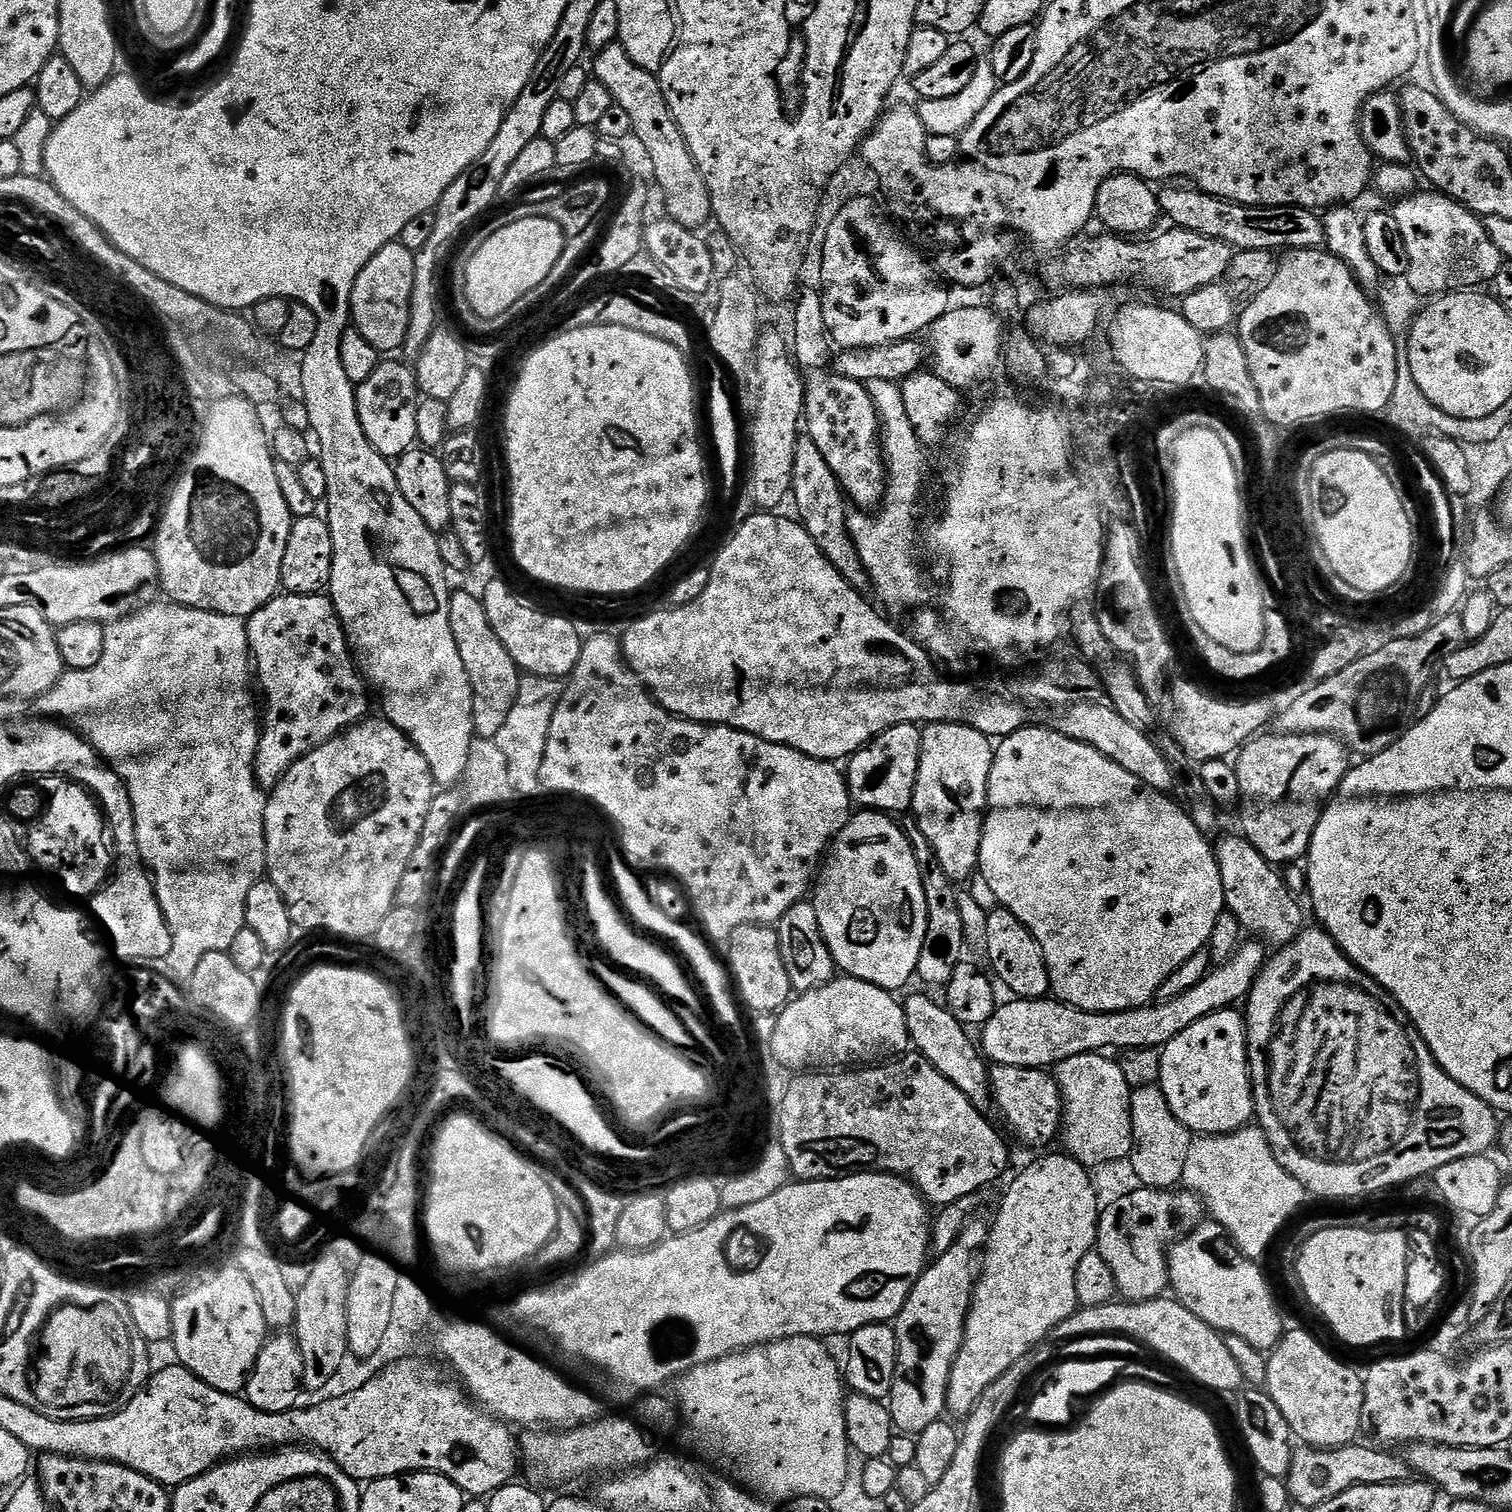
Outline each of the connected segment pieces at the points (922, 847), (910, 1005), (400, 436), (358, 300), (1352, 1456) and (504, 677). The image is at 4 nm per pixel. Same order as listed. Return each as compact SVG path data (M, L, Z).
M905 815L899 825L914 850L914 858L918 858L918 866L922 870L922 890L926 893L926 942L922 942L922 955L918 957L916 976L924 984L933 984L934 987L943 989L954 978L954 970L958 970L965 959L966 941L962 930L962 913L958 910L960 892L946 870L942 870L934 854L934 846L926 842L926 834L922 834L916 817Z
M912 996L903 1001L903 1006L911 1047L926 1057L934 1070L942 1074L942 1078L954 1082L954 1086L958 1086L958 1090L962 1090L962 1094L966 1094L966 1098L970 1098L970 1102L980 1112L991 1113L994 1101L992 1084L988 1080L990 1064L982 1055L977 1041L968 1037L969 1029L960 1024L943 1003L935 1004L928 996Z
M400 358L381 359L380 365L361 384L356 385L356 405L358 406L358 418L362 422L362 430L366 430L366 438L374 450L389 458L398 458L403 452L408 452L417 443L416 431L418 430L418 406L422 399L422 393L416 381L415 371L403 364Z
M399 242L387 244L358 274L352 291L352 319L355 331L358 331L382 354L396 354L404 347L406 330L410 322L410 298L414 290L416 257L406 246Z
M1361 1442L1347 1444L1345 1448L1310 1448L1300 1446L1293 1451L1288 1467L1286 1483L1288 1495L1293 1505L1301 1504L1305 1510L1322 1505L1337 1498L1351 1487L1378 1486L1407 1481L1410 1476L1407 1459L1395 1456L1395 1451L1380 1446L1367 1448Z
M456 592L450 595L450 630L454 630L454 642L462 654L462 662L468 671L468 680L472 684L472 701L474 702L474 726L479 739L495 741L498 730L516 705L516 696L520 693L520 677L514 658L498 642L490 618L486 618L483 599L472 592Z

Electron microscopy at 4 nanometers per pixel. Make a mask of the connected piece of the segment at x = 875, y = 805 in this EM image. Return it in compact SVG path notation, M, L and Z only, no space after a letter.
M899 724L883 732L881 736L873 738L870 743L865 744L847 761L848 792L861 809L885 814L897 814L896 812L904 814L911 809L912 799L916 793L918 766L920 765L920 733L921 729L915 724Z

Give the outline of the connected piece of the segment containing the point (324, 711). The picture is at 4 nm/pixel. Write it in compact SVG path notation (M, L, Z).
M277 594L269 604L247 617L246 623L248 651L252 654L254 676L262 697L262 727L260 745L256 751L256 781L260 783L261 788L271 790L278 786L278 782L282 782L294 762L298 762L318 746L330 742L340 733L347 732L369 715L369 689L354 659L354 653L348 646L348 636L344 632L338 610L332 605L331 596Z

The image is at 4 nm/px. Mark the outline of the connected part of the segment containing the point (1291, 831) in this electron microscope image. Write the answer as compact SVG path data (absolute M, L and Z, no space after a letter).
M1327 732L1268 735L1261 734L1249 740L1234 760L1242 801L1238 808L1240 824L1244 827L1241 828L1242 834L1252 843L1254 850L1262 854L1262 858L1266 858L1274 866L1292 866L1307 857L1312 835L1320 821L1320 813L1344 781L1344 775L1348 773L1350 753L1341 740Z

